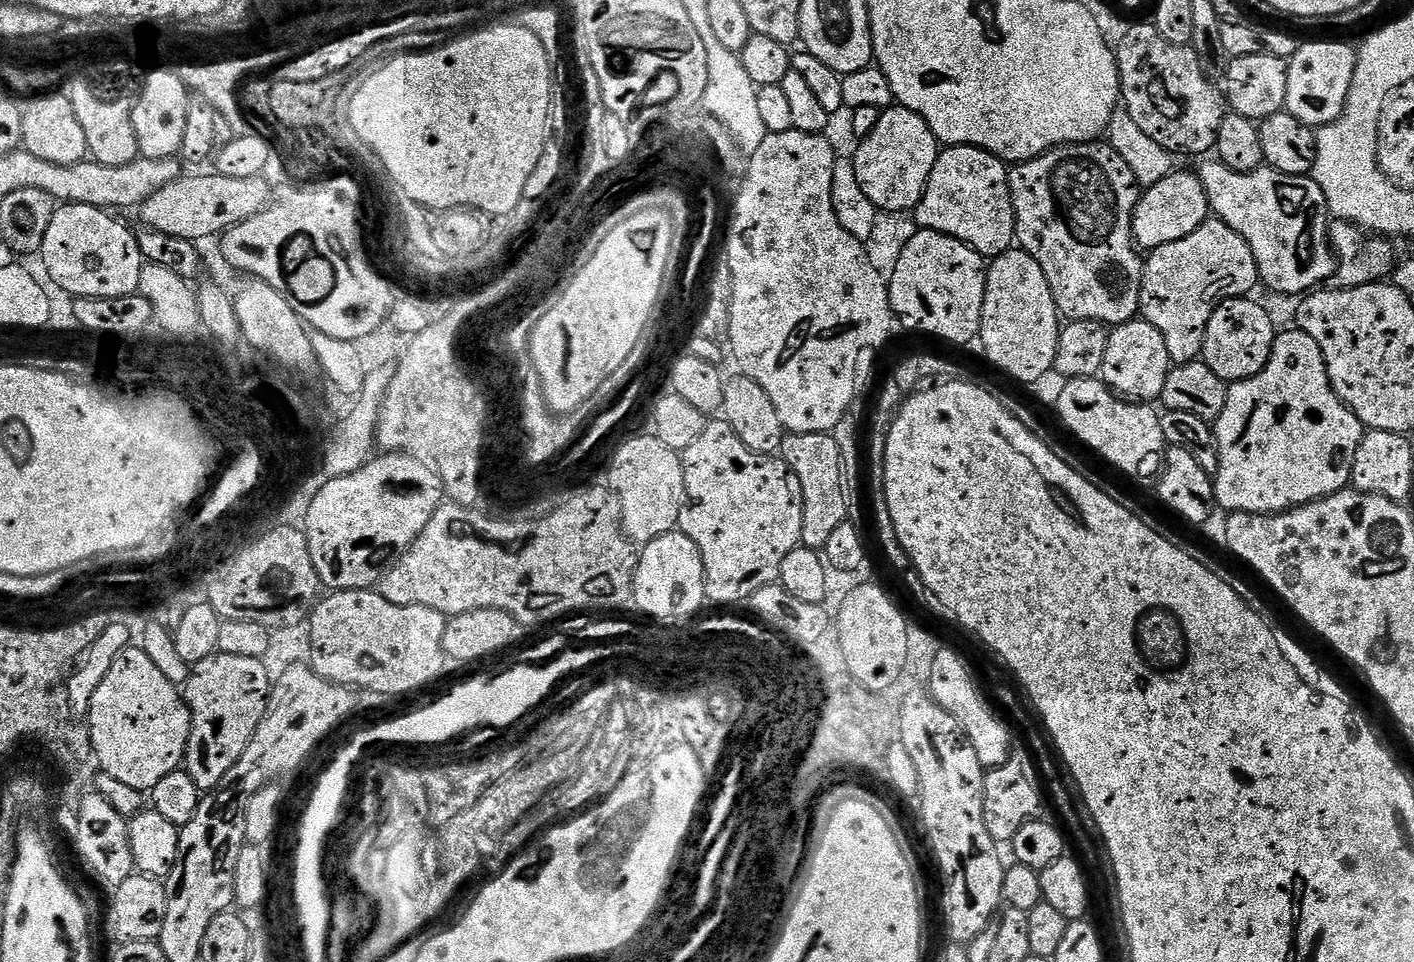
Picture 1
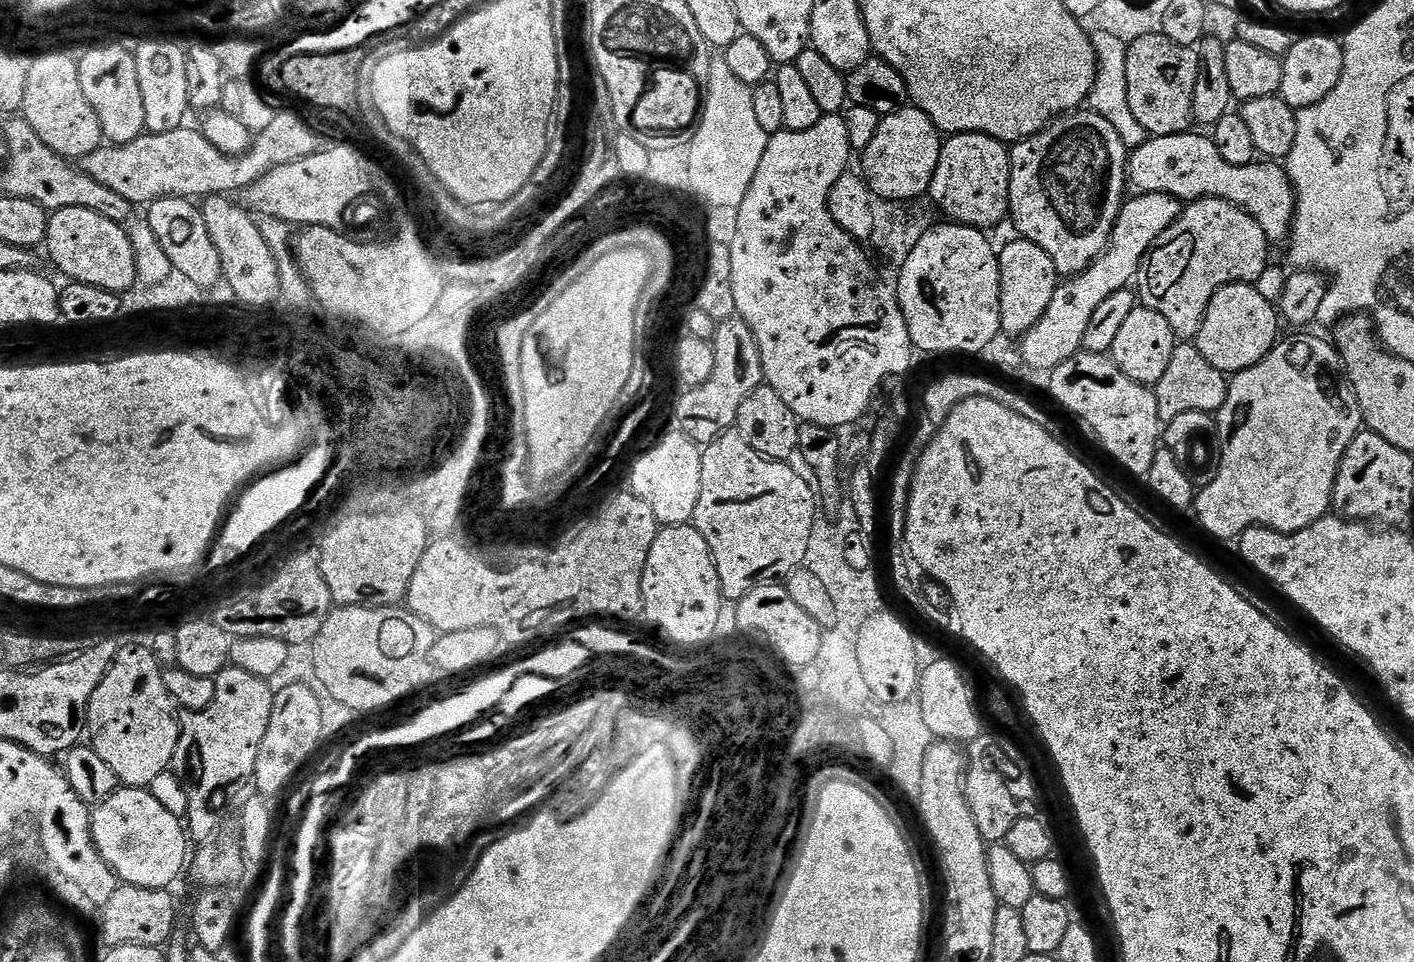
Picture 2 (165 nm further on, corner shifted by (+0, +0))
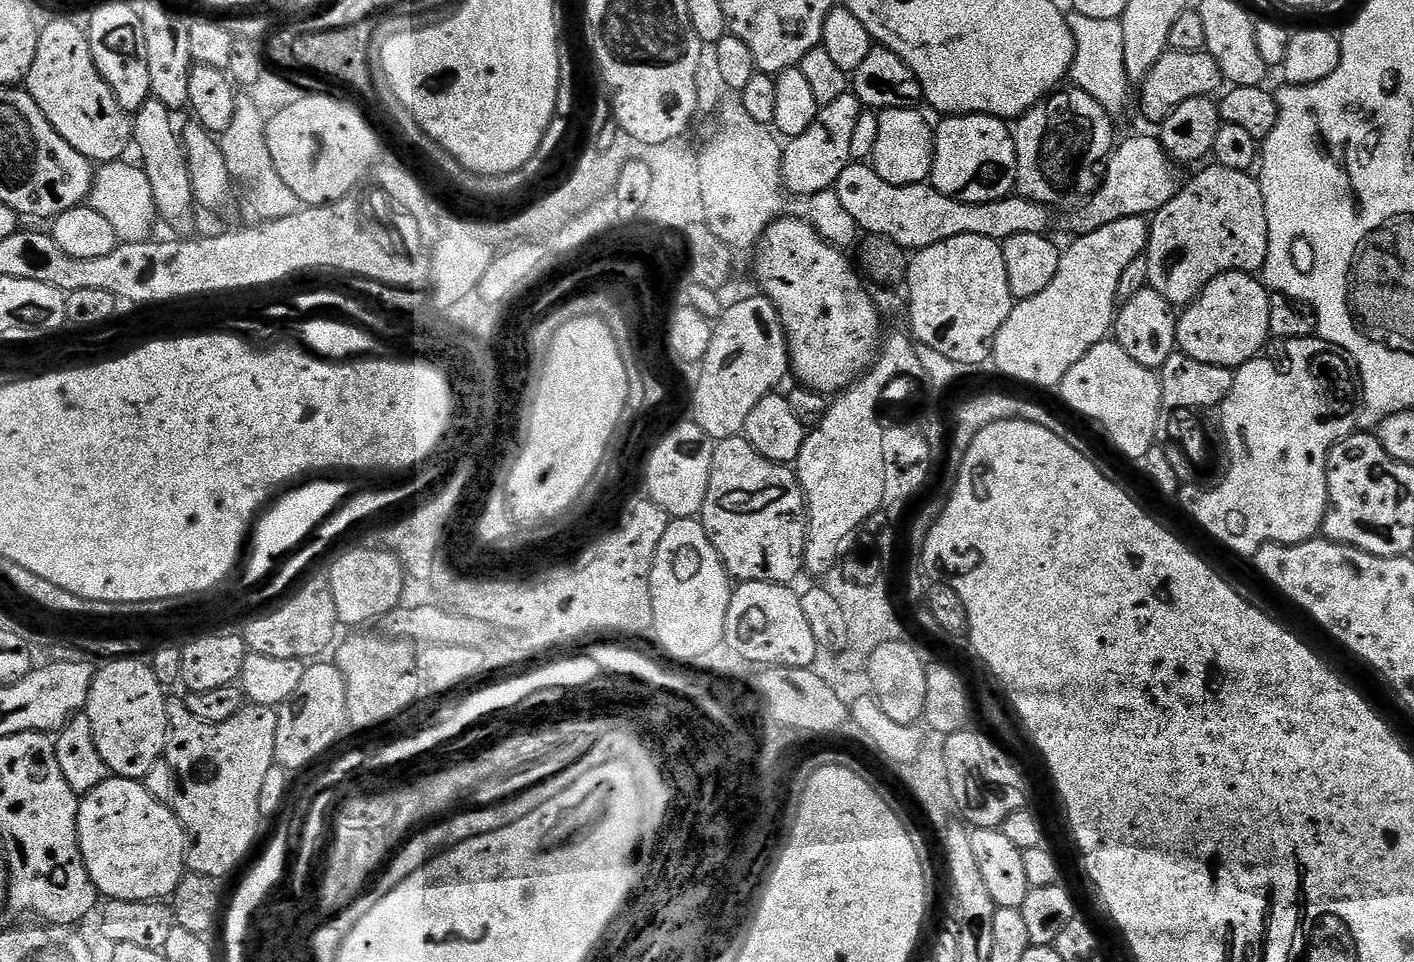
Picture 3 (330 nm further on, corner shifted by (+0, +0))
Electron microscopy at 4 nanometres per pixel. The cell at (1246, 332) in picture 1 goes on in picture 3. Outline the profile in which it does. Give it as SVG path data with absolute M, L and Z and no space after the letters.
M1224 272L1203 288L1199 296L1179 313L1176 342L1179 351L1198 362L1235 370L1257 359L1273 331L1270 318L1269 289L1255 275L1247 272Z

